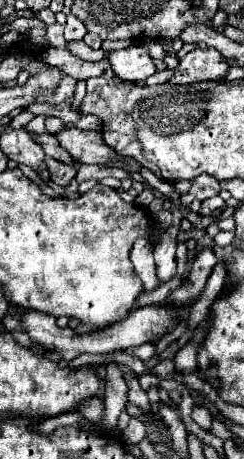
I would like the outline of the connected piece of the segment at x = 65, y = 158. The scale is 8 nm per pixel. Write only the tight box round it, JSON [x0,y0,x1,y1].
[29,132,77,166]

